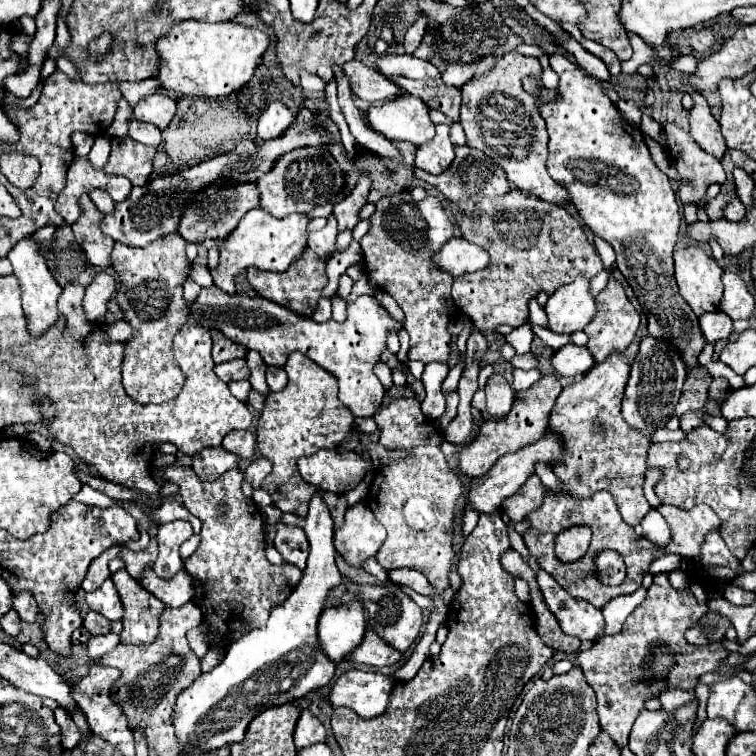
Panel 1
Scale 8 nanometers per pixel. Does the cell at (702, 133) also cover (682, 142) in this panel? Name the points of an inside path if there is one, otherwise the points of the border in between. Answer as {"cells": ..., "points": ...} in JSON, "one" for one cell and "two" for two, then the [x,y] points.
{"cells":"two","points":[[690,132],[691,136],[693,137],[693,140],[695,140],[695,142],[705,152],[708,152],[711,156],[717,157],[717,160],[721,161]]}

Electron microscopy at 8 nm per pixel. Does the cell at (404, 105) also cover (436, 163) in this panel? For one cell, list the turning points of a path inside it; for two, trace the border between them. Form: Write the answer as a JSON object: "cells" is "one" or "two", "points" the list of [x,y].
{"cells":"two","points":[[418,147],[421,144],[424,144],[425,142],[430,142],[435,137],[436,126]]}

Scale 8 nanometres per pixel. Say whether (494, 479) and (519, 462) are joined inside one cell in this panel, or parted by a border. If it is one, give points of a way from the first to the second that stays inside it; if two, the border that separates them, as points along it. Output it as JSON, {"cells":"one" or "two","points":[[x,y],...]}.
{"cells":"one","points":[[511,471]]}

